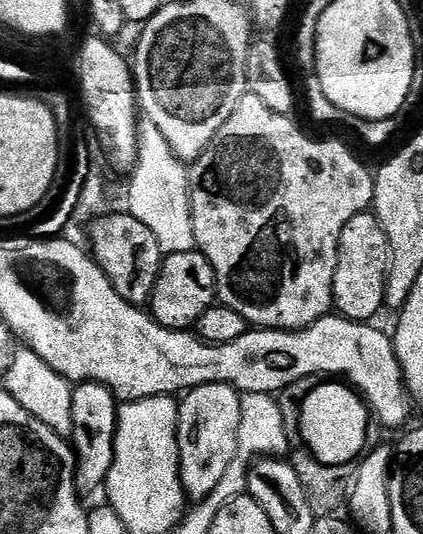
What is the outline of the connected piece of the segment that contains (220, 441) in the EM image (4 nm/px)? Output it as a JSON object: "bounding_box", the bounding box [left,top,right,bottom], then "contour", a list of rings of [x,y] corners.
{"bounding_box":[177,385,241,501],"contour":[[[201,385],[186,392],[178,400],[177,445],[179,446],[179,476],[183,482],[183,493],[188,500],[200,501],[219,489],[219,482],[227,475],[235,455],[240,454],[239,426],[241,425],[241,395],[229,385]]]}

